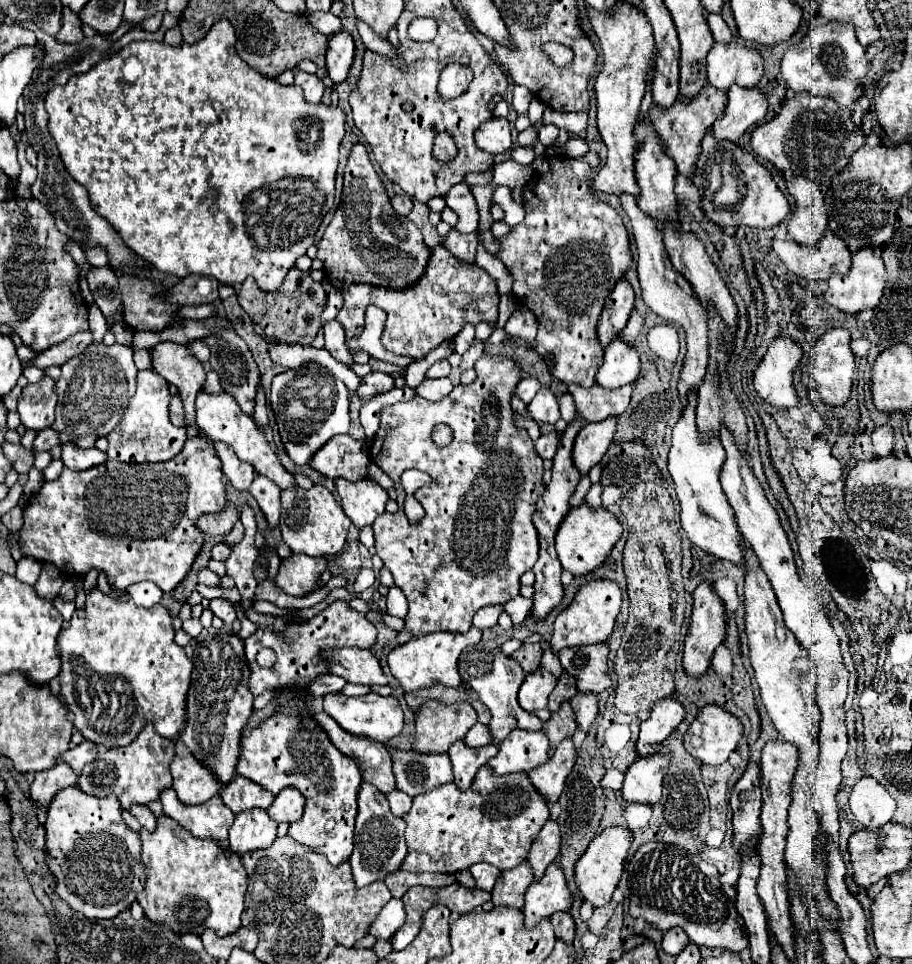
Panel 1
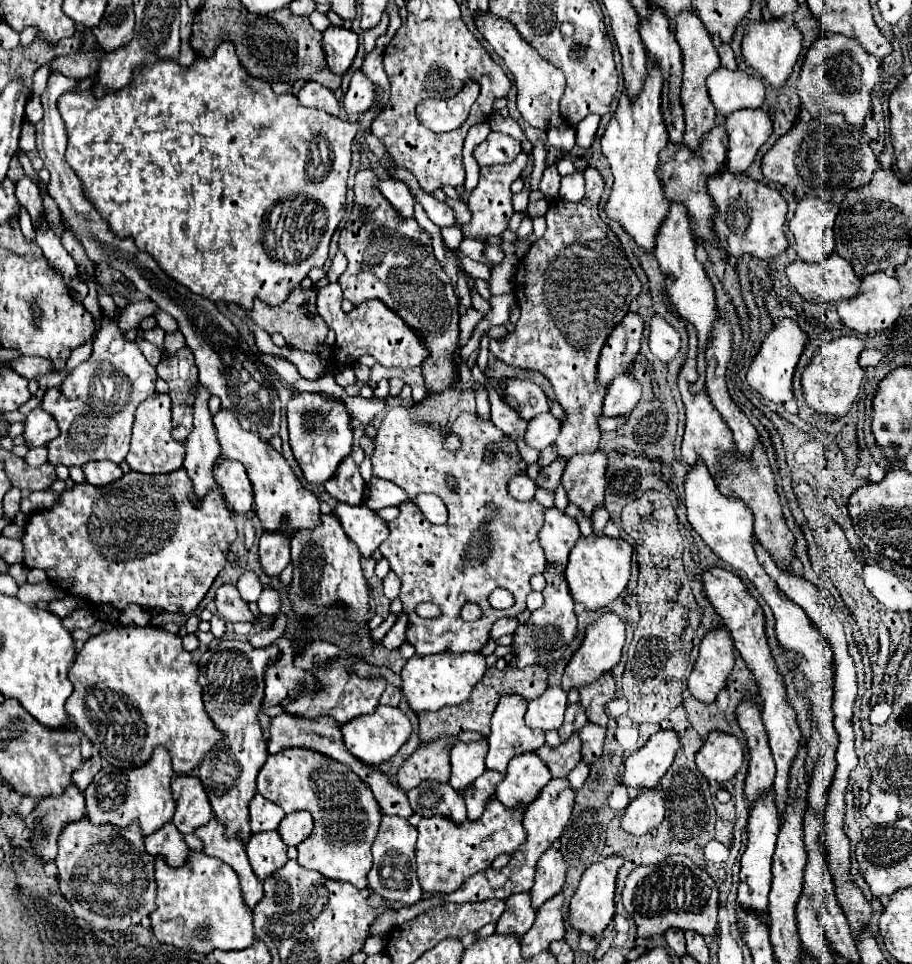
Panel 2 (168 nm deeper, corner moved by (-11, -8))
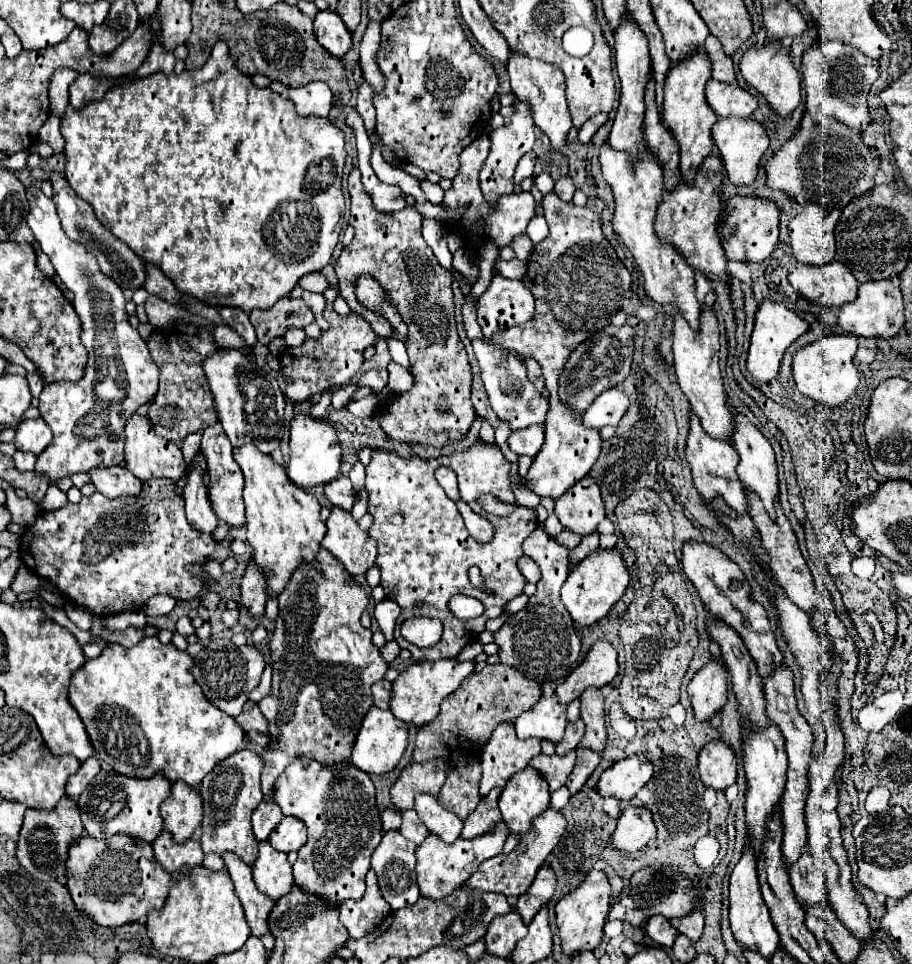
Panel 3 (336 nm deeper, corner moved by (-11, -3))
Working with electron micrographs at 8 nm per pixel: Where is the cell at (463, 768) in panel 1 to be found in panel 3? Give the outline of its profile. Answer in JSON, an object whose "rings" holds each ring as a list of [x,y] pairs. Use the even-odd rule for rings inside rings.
{"rings":[[[493,788],[491,794],[481,798],[479,806],[465,818],[465,828],[461,832],[463,838],[475,838],[479,834],[485,834],[489,828],[493,828],[501,820],[501,814],[497,808],[499,794],[501,794],[501,788]]]}

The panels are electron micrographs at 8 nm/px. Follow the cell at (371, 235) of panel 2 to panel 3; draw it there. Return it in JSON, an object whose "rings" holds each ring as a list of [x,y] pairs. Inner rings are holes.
{"rings":[[[357,166],[349,174],[349,194],[349,224],[353,226],[355,236],[335,262],[339,294],[345,298],[353,312],[361,314],[373,326],[379,336],[389,336],[391,326],[381,326],[381,314],[365,308],[355,296],[355,282],[361,274],[369,274],[379,280],[387,298],[399,310],[403,322],[409,328],[409,340],[405,346],[411,358],[415,384],[409,392],[393,396],[387,408],[379,408],[381,428],[389,438],[395,440],[443,446],[447,440],[457,440],[463,436],[475,418],[475,410],[469,398],[471,366],[455,328],[455,306],[451,292],[453,276],[437,262],[431,248],[425,244],[421,236],[423,218],[413,206],[405,206],[391,216],[381,214],[373,206],[371,196],[365,192]]]}

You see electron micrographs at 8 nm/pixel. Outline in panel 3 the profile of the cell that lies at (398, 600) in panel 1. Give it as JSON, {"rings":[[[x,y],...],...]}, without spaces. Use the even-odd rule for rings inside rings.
{"rings":[[[391,640],[391,642],[385,642],[385,646],[381,648],[381,656],[385,658],[385,662],[393,662],[397,656],[399,656],[399,644],[395,642],[395,640]]]}

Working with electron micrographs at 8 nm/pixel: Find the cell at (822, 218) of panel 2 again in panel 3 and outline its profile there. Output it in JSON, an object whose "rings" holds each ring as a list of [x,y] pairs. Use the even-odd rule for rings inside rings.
{"rings":[[[809,202],[791,222],[791,252],[801,264],[829,264],[835,258],[835,224],[841,210],[825,210],[817,202]]]}

